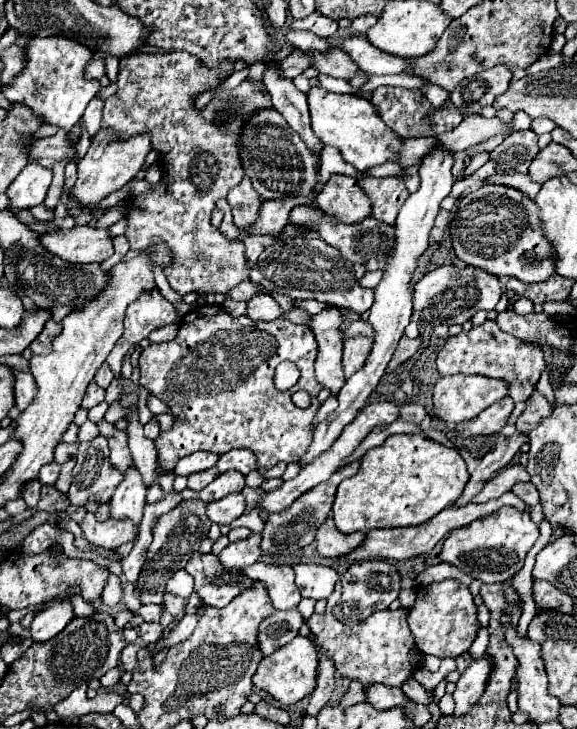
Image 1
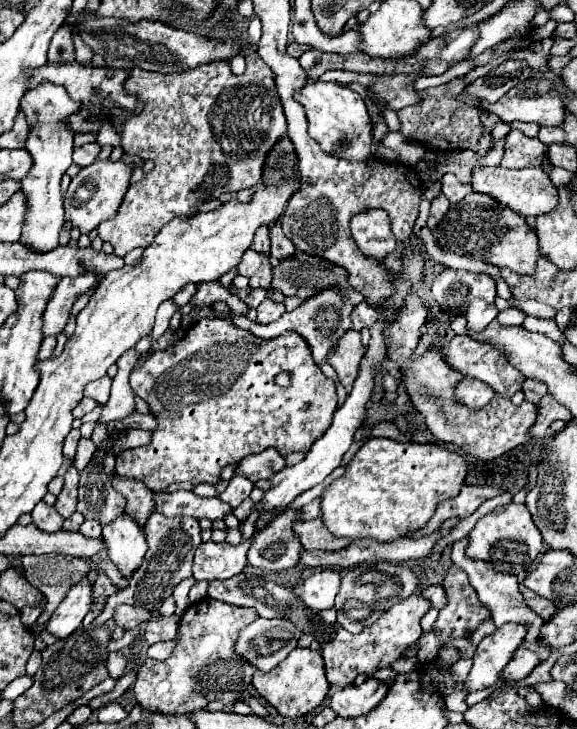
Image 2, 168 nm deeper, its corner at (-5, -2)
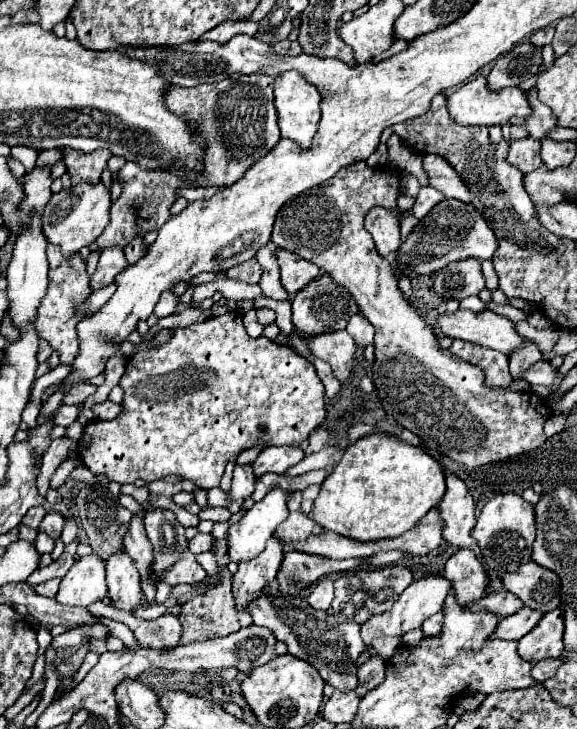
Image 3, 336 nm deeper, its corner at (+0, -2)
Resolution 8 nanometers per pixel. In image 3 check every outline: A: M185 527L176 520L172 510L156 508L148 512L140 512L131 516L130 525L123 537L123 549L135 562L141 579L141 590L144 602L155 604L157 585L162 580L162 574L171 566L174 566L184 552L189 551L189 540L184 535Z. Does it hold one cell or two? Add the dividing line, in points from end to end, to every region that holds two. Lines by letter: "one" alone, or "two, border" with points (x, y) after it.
A: two, border (146, 512), (143, 517), (144, 529), (153, 557), (148, 579), (156, 585)

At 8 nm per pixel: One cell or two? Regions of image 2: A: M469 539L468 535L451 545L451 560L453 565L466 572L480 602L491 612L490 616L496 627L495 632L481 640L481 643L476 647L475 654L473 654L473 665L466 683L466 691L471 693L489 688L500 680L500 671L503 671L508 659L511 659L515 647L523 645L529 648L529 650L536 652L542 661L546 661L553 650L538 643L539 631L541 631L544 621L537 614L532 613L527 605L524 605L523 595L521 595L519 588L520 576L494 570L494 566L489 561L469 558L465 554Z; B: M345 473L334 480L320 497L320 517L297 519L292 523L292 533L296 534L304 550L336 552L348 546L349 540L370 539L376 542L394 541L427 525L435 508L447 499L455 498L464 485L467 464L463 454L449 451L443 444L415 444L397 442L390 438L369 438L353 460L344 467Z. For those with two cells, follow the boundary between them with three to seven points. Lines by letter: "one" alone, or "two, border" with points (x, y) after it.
A: two, border (496, 628), (508, 622), (520, 622), (526, 630), (523, 644)
B: two, border (320, 517), (322, 523), (332, 533), (348, 540)

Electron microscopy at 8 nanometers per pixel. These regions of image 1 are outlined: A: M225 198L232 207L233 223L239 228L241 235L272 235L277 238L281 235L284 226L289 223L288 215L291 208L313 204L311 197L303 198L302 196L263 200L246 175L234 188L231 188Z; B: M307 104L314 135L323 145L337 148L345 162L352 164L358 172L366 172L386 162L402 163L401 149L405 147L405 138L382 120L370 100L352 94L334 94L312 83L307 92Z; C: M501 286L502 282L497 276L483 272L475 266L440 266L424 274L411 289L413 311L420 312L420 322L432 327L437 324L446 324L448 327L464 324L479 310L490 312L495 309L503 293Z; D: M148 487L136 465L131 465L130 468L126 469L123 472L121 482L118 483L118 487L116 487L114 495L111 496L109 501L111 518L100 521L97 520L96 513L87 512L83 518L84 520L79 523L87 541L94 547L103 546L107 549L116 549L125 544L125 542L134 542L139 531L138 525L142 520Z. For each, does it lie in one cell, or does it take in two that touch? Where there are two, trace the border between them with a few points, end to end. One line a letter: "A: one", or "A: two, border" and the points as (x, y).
A: two, border (263, 200), (258, 208), (256, 219), (239, 229)
B: one
C: one
D: two, border (111, 518), (129, 517), (137, 525)

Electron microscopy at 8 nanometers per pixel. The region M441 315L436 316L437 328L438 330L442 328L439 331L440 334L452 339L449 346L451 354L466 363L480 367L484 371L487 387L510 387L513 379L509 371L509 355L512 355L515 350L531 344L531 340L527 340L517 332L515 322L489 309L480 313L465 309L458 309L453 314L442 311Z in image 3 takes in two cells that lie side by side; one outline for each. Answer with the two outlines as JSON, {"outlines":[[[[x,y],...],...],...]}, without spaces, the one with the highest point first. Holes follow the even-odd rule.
{"outlines":[[[[458,309],[453,314],[441,312],[441,315],[436,316],[437,328],[442,328],[440,334],[448,337],[448,339],[466,340],[472,344],[478,344],[484,348],[492,349],[497,352],[503,352],[506,355],[512,355],[515,350],[525,348],[531,344],[531,340],[527,340],[521,336],[515,328],[515,322],[506,318],[506,316],[492,312],[492,310],[484,310],[476,313],[472,310]]],[[[452,339],[449,349],[460,360],[482,369],[487,387],[508,388],[512,384],[509,355],[458,339]]]]}

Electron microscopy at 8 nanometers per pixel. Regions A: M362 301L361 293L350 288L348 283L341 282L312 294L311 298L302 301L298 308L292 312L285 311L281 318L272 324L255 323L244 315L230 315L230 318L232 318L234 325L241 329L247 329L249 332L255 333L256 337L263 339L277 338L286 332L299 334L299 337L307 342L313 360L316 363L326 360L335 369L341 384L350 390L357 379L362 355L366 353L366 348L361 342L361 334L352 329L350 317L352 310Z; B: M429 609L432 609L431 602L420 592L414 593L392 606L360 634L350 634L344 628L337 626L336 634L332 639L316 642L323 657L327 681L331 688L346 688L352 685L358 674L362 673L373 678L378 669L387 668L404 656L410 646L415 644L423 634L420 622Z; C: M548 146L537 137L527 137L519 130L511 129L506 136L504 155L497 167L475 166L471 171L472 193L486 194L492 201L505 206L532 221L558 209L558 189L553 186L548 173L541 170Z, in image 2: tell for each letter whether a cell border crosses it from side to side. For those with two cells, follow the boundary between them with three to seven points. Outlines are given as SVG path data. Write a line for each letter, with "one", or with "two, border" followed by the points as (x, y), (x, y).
A: two, border (351, 329), (331, 347), (327, 354), (327, 360)
B: one
C: two, border (499, 165), (507, 168), (540, 167)

